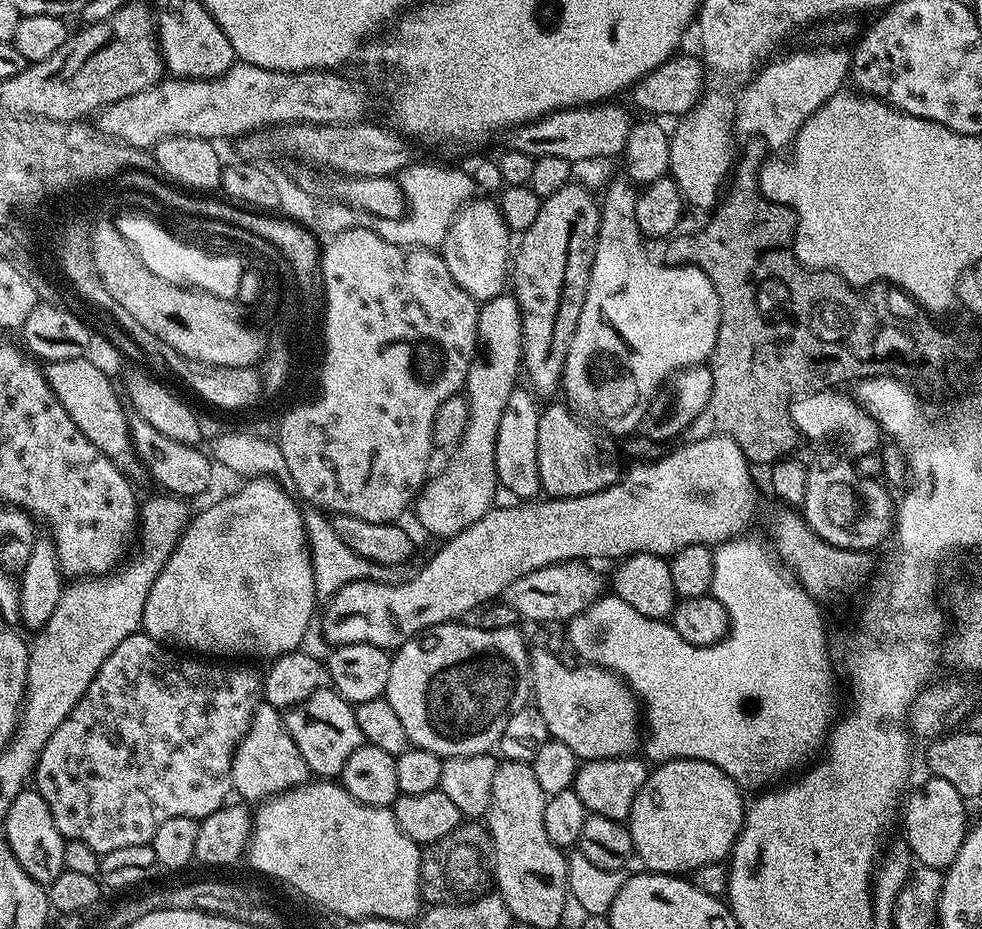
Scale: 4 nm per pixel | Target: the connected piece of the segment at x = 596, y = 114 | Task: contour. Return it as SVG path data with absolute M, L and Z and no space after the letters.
M604 102L599 106L577 106L564 108L561 112L552 112L548 116L540 116L528 124L519 124L507 133L507 147L514 152L521 152L530 157L545 156L546 158L566 158L573 162L579 160L600 160L603 156L619 157L623 153L626 142L630 138L630 130L634 117L623 108L620 102Z

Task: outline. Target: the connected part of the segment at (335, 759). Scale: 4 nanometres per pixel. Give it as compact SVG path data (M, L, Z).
M321 686L314 694L310 694L310 698L306 698L306 702L287 709L283 718L290 738L294 738L294 746L298 746L298 754L306 758L308 771L316 778L339 777L350 754L354 754L354 750L365 743L362 730L358 730L355 707L328 686Z

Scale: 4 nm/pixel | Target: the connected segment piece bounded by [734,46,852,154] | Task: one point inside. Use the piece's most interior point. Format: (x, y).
(781, 97)

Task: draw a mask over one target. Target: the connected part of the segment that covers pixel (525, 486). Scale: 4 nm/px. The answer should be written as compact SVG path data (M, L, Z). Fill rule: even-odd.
M517 386L510 394L508 410L498 422L498 436L494 450L496 478L501 489L513 492L515 499L528 502L541 495L538 474L538 418L542 411L537 397L527 387ZM536 403L538 403L536 405Z

